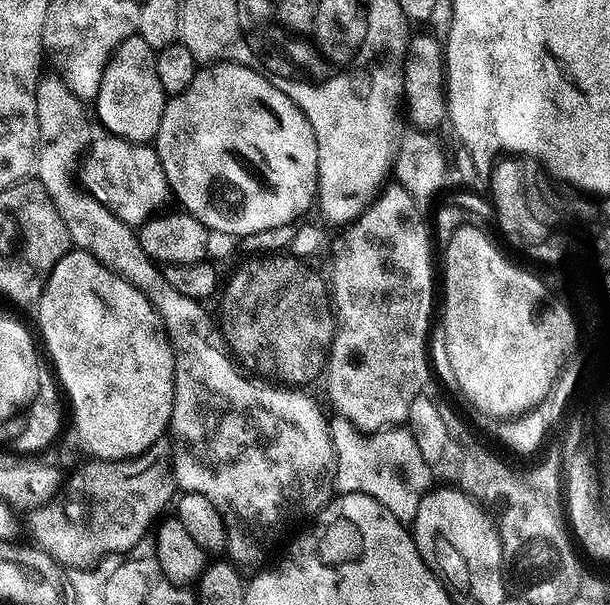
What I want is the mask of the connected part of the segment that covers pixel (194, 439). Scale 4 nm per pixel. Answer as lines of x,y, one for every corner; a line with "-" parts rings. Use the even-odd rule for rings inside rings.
44,74
37,79
38,151
34,165
35,179
40,181
46,194
54,202
62,222
66,222
66,230
73,245
79,251
89,252
102,266
106,266
143,292
151,302
152,309
160,315
160,323
172,343
172,354
176,358
174,406
170,425
171,435
174,434
180,439
174,444
175,451
179,454
173,455
172,458
176,487
181,493
202,494
202,498
214,502
214,510
222,514
222,522
226,526
227,559
244,570
259,569
263,565
260,563
267,558
272,543
291,524
315,517
334,495
334,461
332,443
328,438
328,420
320,413
319,406
304,393
307,391
297,390
292,386
273,386
256,378
246,378
227,351
219,352
212,345
208,335
214,332
214,324
213,321
212,324
208,321
205,305
194,298
178,294
174,286
164,281
163,271
142,250
137,233
129,225
122,223
97,200
80,200
69,176
90,144
84,108
85,105
68,89
61,76

